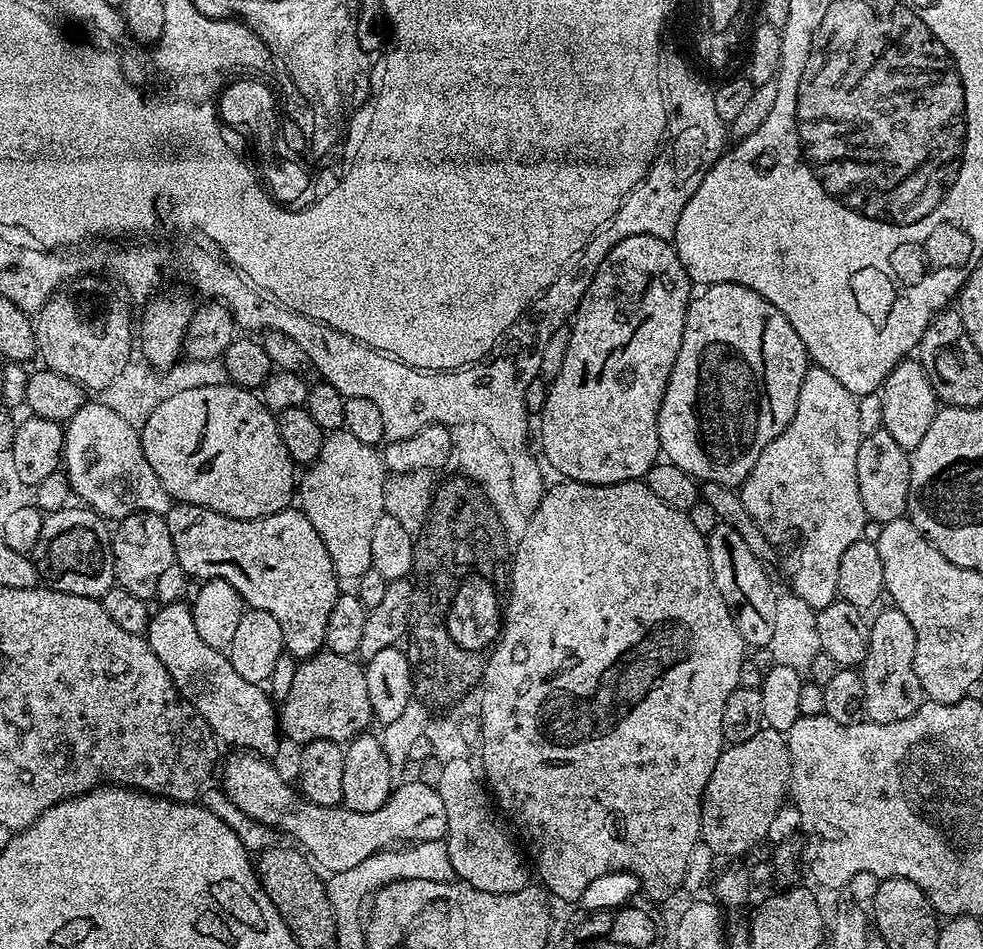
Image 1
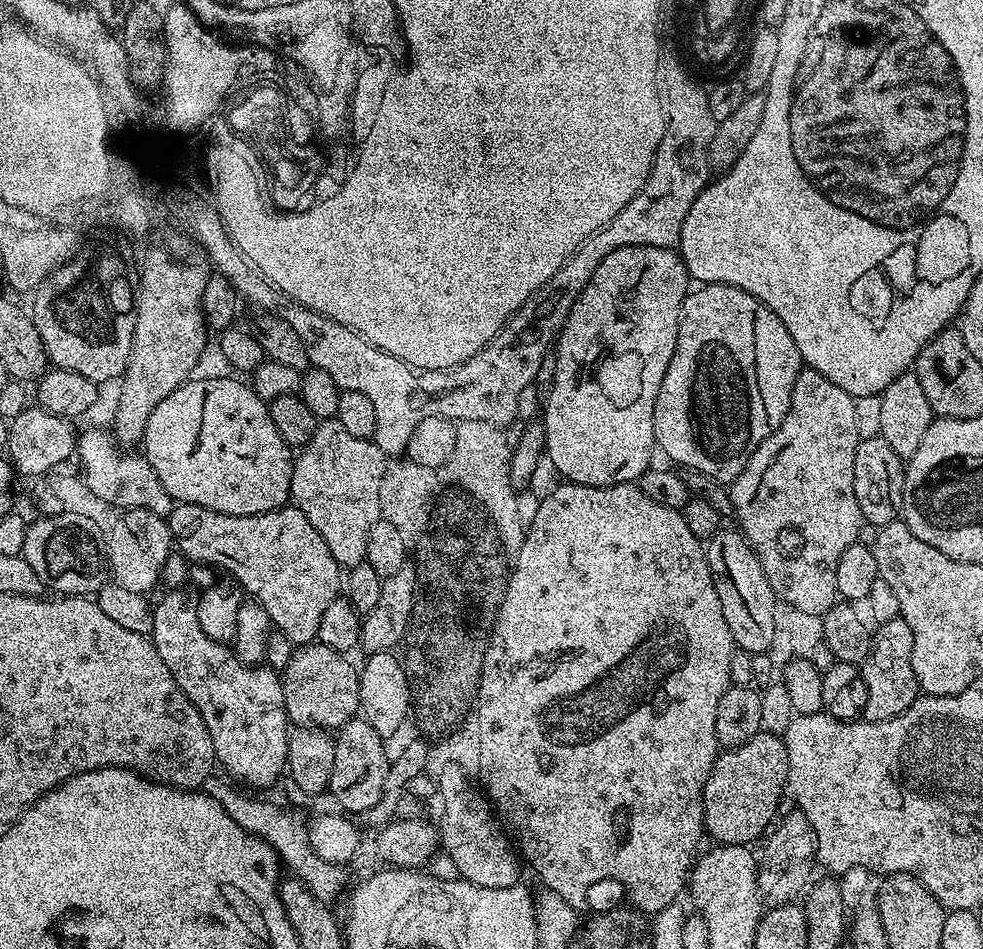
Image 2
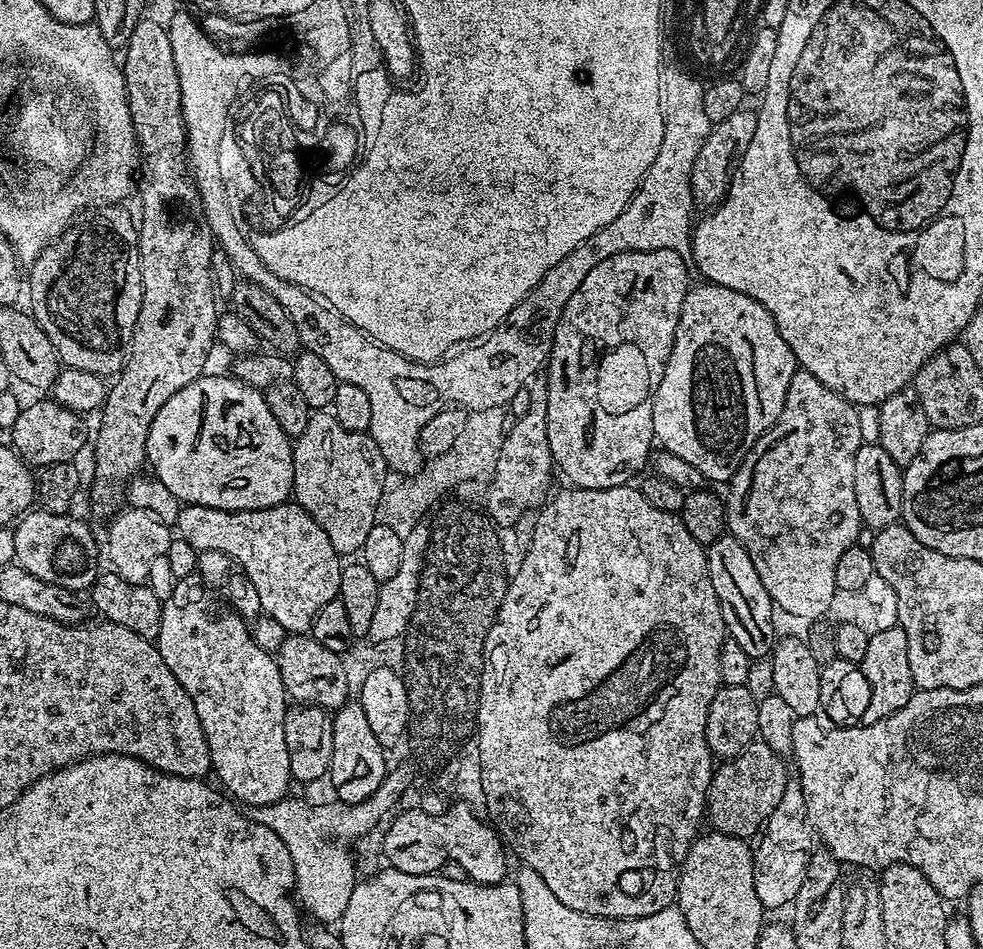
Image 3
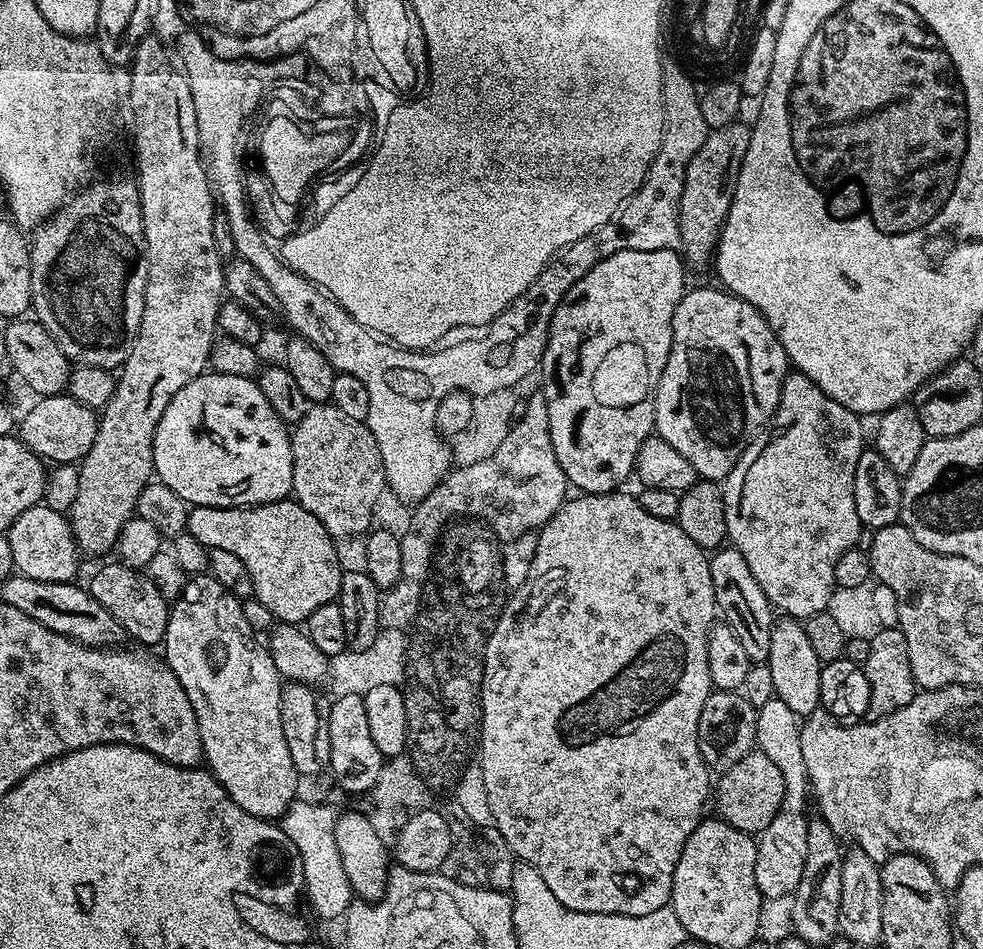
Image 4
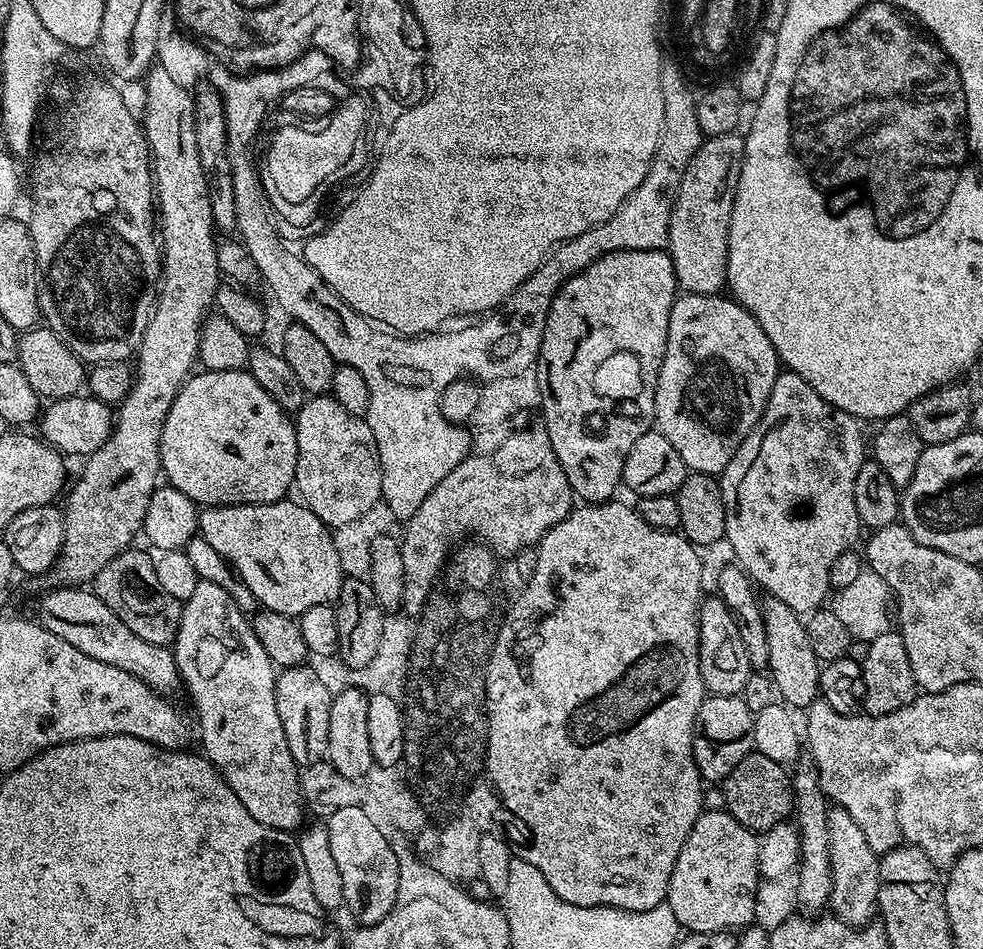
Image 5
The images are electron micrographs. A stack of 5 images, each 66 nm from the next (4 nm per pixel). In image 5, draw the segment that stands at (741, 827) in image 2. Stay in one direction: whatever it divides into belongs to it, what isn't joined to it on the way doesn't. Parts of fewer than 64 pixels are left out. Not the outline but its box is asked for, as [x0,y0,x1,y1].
[724,751,792,834]

